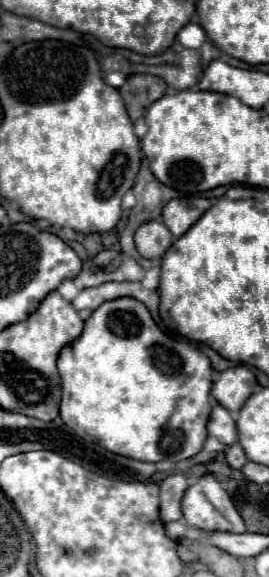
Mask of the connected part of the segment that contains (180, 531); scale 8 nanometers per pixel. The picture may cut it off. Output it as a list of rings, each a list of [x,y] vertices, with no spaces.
[[[181,521],[165,523],[165,531],[167,531],[167,535],[169,535],[173,541],[179,541],[179,539],[183,539],[183,535],[185,535],[185,531],[187,531],[187,525],[181,523]]]

